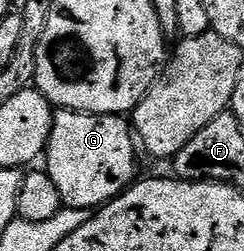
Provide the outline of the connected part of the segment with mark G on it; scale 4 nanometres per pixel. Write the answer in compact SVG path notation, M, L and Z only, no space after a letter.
M58 109L54 113L50 140L46 142L44 170L60 189L65 206L90 211L109 203L135 182L137 150L135 132L123 116Z

